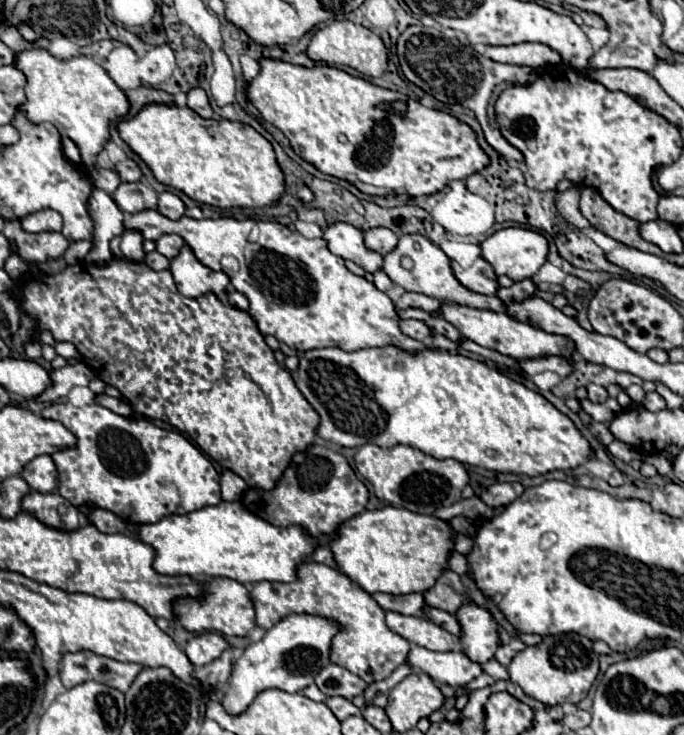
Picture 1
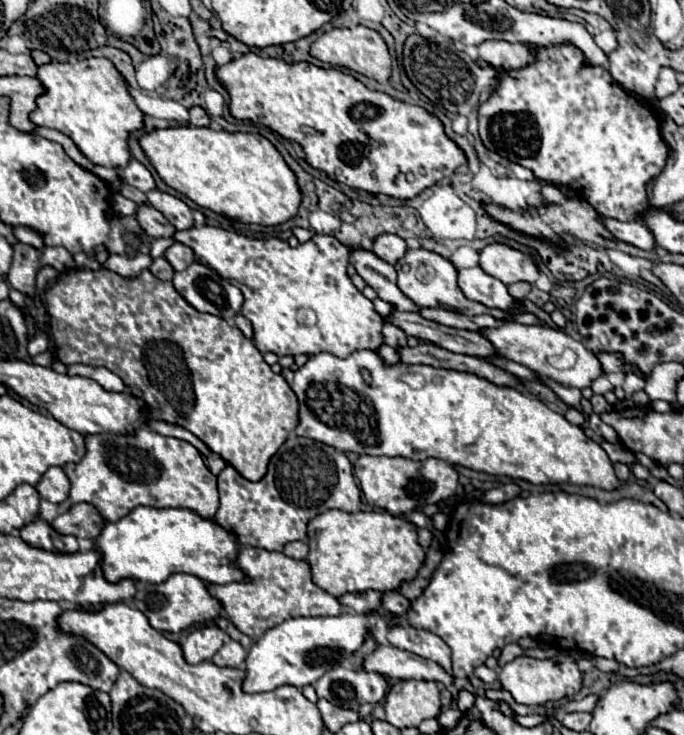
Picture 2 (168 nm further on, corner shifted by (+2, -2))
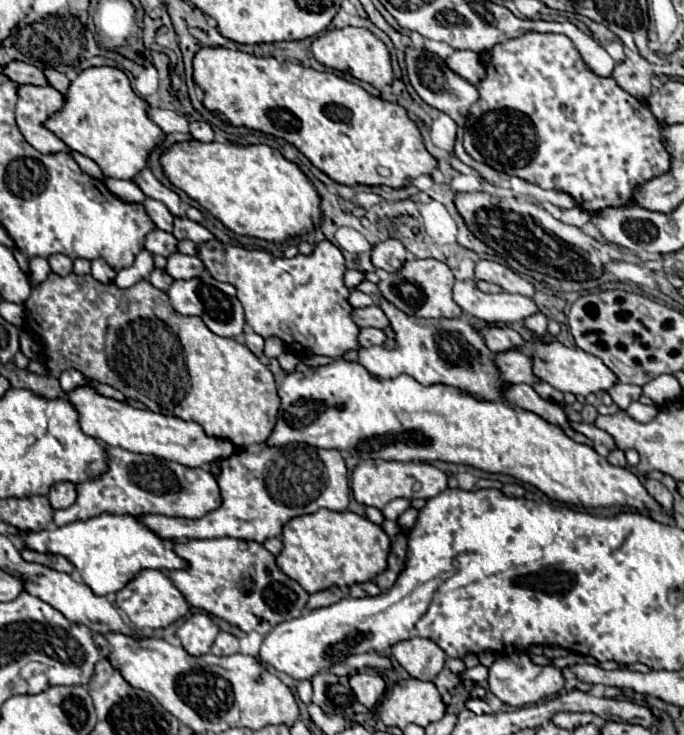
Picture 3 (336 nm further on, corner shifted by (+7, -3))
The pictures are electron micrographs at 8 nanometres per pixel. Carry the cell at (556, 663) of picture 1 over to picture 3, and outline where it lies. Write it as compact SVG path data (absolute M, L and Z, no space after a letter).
M516 653L516 655L500 655L496 661L488 667L488 687L490 691L504 701L510 707L524 707L530 703L536 703L540 699L546 699L554 693L558 693L564 687L564 677L560 669L556 667L540 667L534 665L526 653Z

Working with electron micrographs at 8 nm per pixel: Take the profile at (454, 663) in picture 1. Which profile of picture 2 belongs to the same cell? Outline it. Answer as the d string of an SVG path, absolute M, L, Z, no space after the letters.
M379 646L363 664L363 670L377 672L397 680L427 680L439 682L443 686L451 686L455 676L439 666L433 660L421 658L417 654L409 654L407 650L395 646Z

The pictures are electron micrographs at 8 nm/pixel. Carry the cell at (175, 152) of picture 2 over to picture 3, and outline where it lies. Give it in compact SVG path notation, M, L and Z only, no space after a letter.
M184 141L170 147L162 155L162 167L166 177L182 191L188 193L194 201L206 207L216 219L220 219L230 231L246 237L256 237L264 241L284 243L294 237L304 237L306 233L318 229L322 221L320 195L312 181L300 171L292 161L286 161L278 149L268 145L222 145L222 143L200 143Z

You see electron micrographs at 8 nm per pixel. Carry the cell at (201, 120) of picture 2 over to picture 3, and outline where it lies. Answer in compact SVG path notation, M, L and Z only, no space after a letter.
M194 121L194 123L190 123L190 133L192 133L192 137L194 137L196 141L202 141L202 143L214 141L214 131L212 131L212 127L210 127L208 123L204 123L204 121Z

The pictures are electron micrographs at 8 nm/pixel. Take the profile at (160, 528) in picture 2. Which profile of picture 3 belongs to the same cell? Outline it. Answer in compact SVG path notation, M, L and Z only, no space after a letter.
M98 515L80 523L26 531L24 547L38 553L66 557L80 573L82 581L96 593L108 595L120 591L132 575L142 569L184 569L186 563L172 549L174 541L162 541L132 515Z

